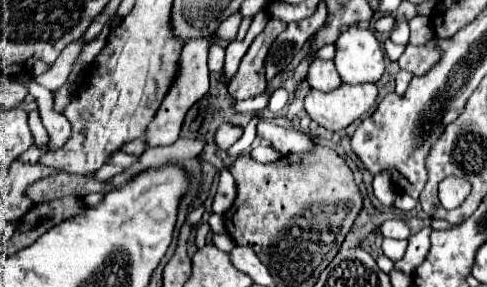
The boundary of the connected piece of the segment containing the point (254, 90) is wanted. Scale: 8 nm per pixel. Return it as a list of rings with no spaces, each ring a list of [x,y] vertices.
[[[269,18],[265,30],[253,40],[247,54],[241,58],[239,70],[231,76],[227,84],[227,94],[233,100],[245,100],[261,94],[267,88],[265,80],[265,56],[275,42],[275,38],[287,28],[287,22]]]

